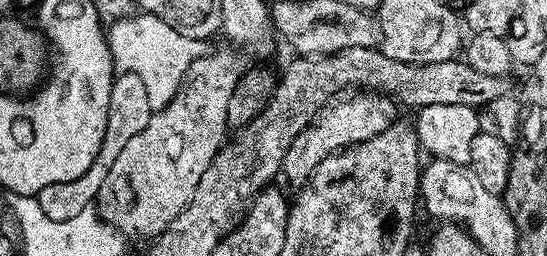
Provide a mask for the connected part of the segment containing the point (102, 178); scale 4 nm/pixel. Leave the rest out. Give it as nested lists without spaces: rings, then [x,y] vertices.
[[[120,72],[112,81],[106,130],[102,138],[102,146],[90,166],[90,170],[86,170],[86,174],[82,174],[82,178],[42,186],[42,190],[36,193],[35,198],[43,213],[57,222],[64,222],[68,218],[77,217],[86,207],[93,206],[102,190],[102,182],[106,182],[106,174],[110,174],[110,166],[114,166],[114,161],[118,159],[118,154],[122,154],[126,142],[130,142],[130,138],[134,138],[134,134],[142,134],[142,130],[146,130],[146,122],[150,122],[153,111],[150,106],[150,98],[146,98],[146,86],[143,85],[142,78],[129,72]]]

